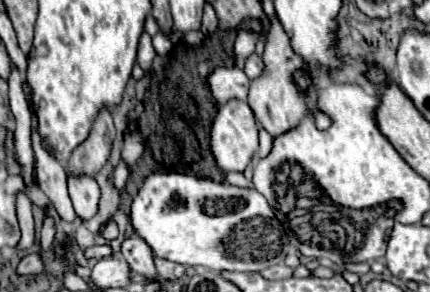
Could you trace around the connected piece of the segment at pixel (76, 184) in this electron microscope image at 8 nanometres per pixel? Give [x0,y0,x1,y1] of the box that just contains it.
[68,178,100,220]

